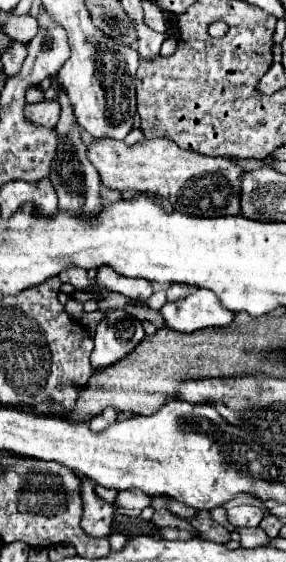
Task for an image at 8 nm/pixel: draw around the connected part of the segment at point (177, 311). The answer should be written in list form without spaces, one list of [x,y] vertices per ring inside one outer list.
[[[198,289],[196,293],[188,295],[186,299],[178,299],[176,303],[166,303],[160,313],[168,327],[182,333],[226,327],[234,321],[234,311],[226,309],[220,299],[206,289]]]

